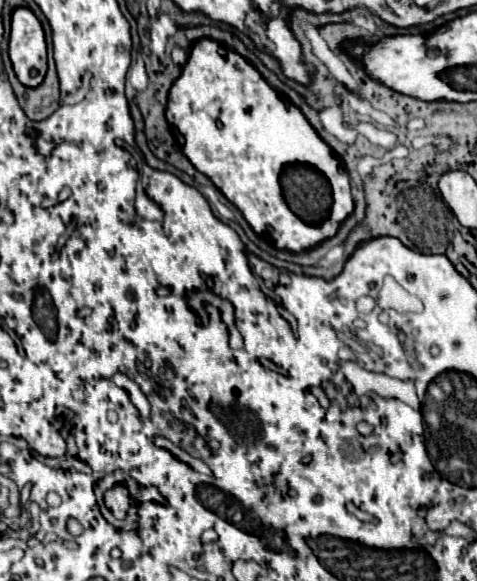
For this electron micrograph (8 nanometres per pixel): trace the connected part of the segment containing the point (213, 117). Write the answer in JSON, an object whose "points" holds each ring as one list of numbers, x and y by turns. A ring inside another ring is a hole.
{"points":[[202,37,202,41,196,41,190,47,188,61,182,67,180,77,170,87,166,121,172,127,176,127,176,131,184,137,182,153,190,159,190,163,200,173,204,173,226,195,230,203,234,203,242,211,244,219,258,235,270,235,278,249,288,249,294,253,308,251,318,243,322,243,322,239,330,239,338,231,340,223,354,211,354,201,350,195,350,183,348,183,344,161,334,155,328,143,316,133,316,129,306,121,306,117,302,117,302,111,294,103,284,101,266,83,266,79,258,73,258,69,254,69,254,65,250,65,242,55,234,53,232,49,226,49,226,45,214,39],[332,197,336,199,338,219,324,221,328,217]]}

